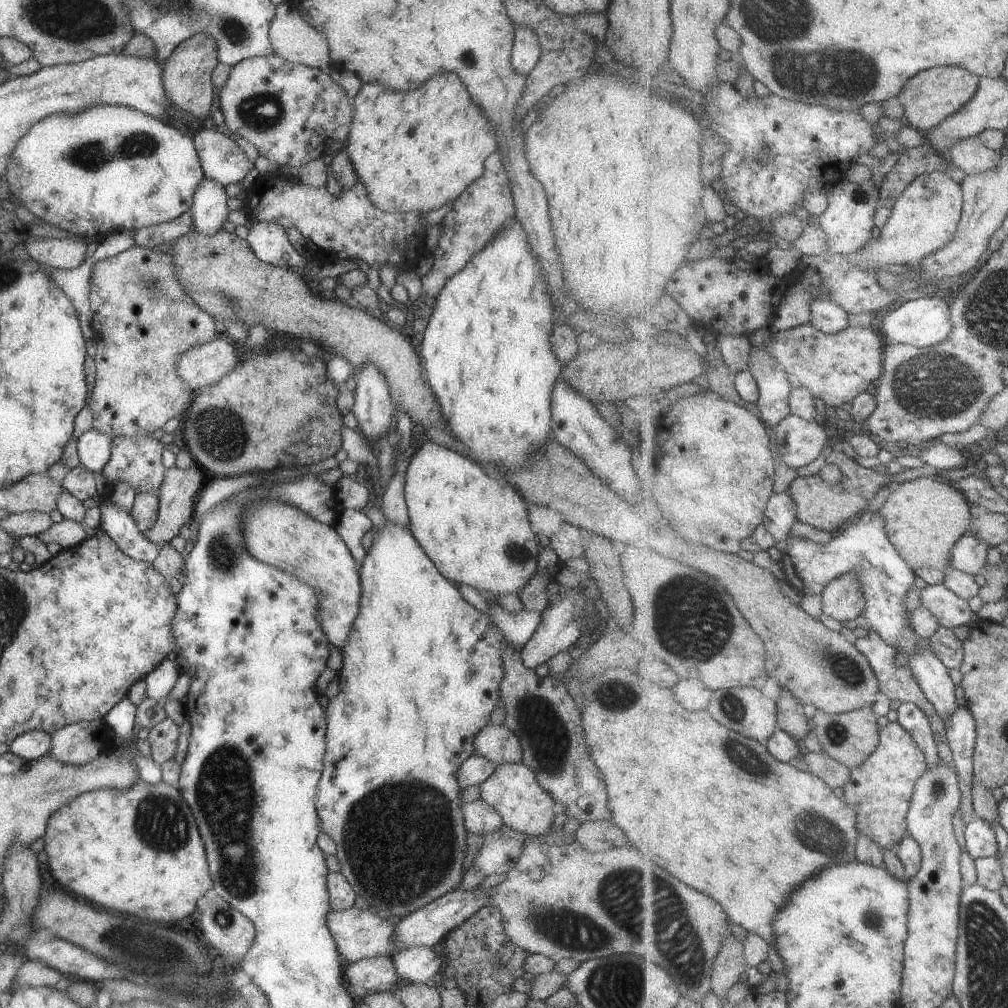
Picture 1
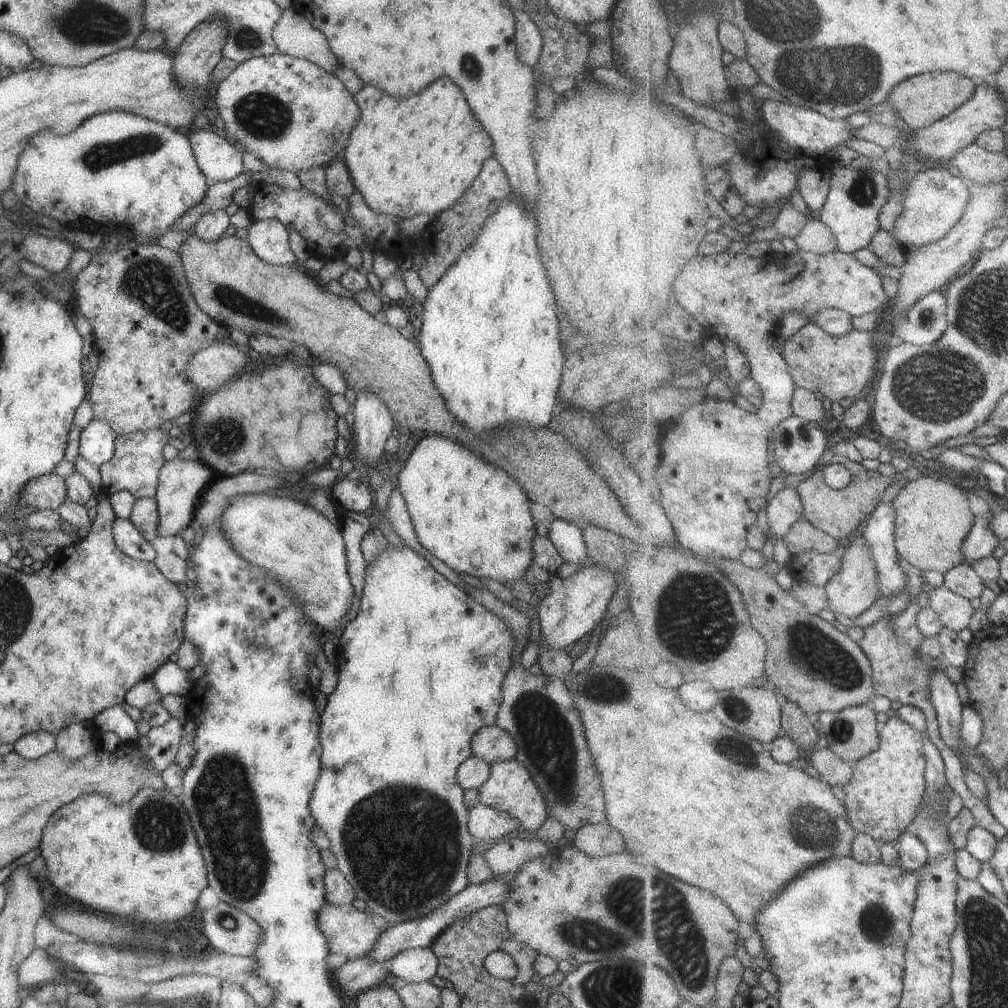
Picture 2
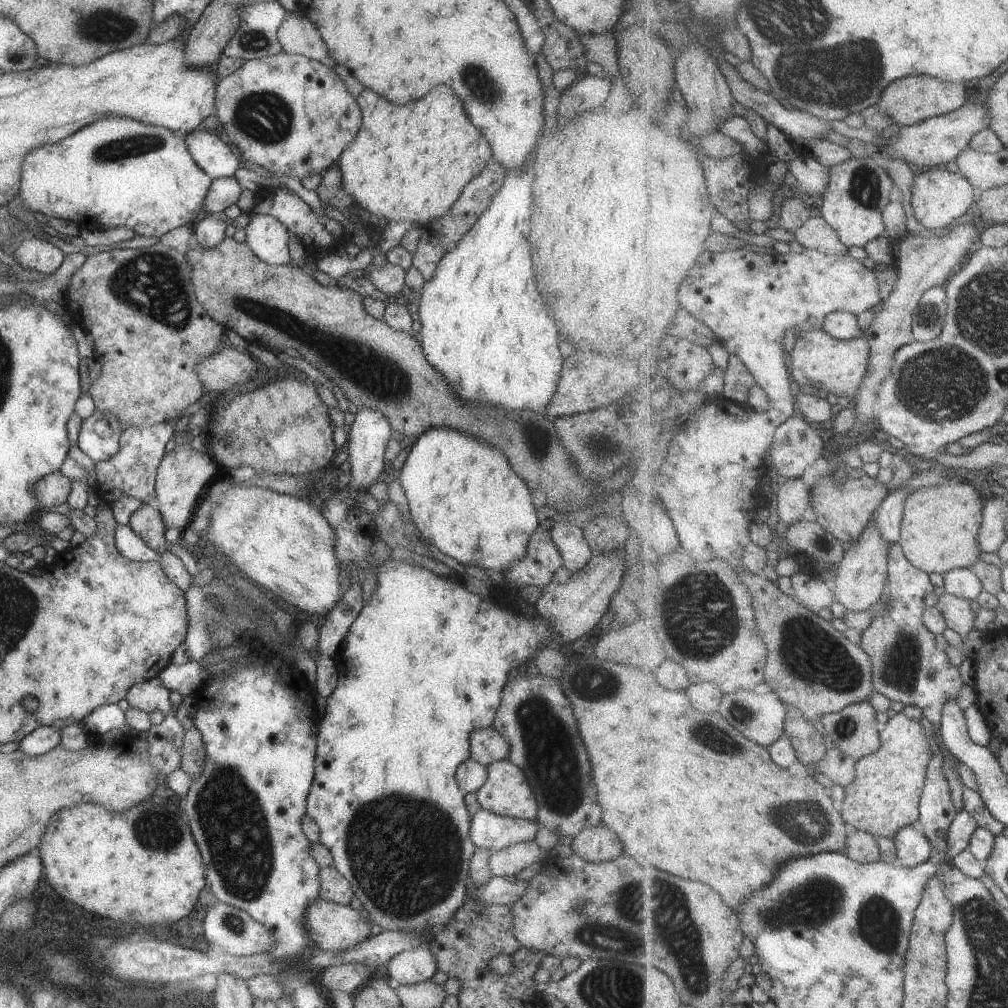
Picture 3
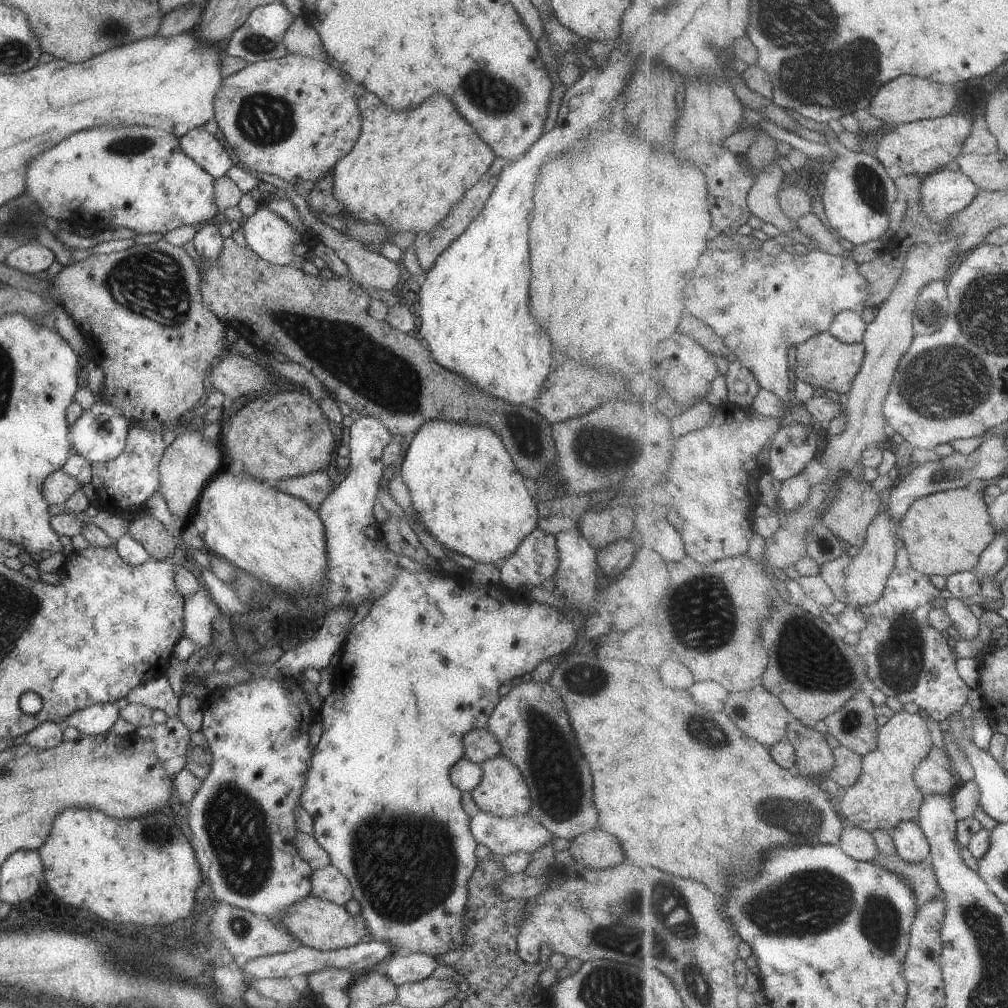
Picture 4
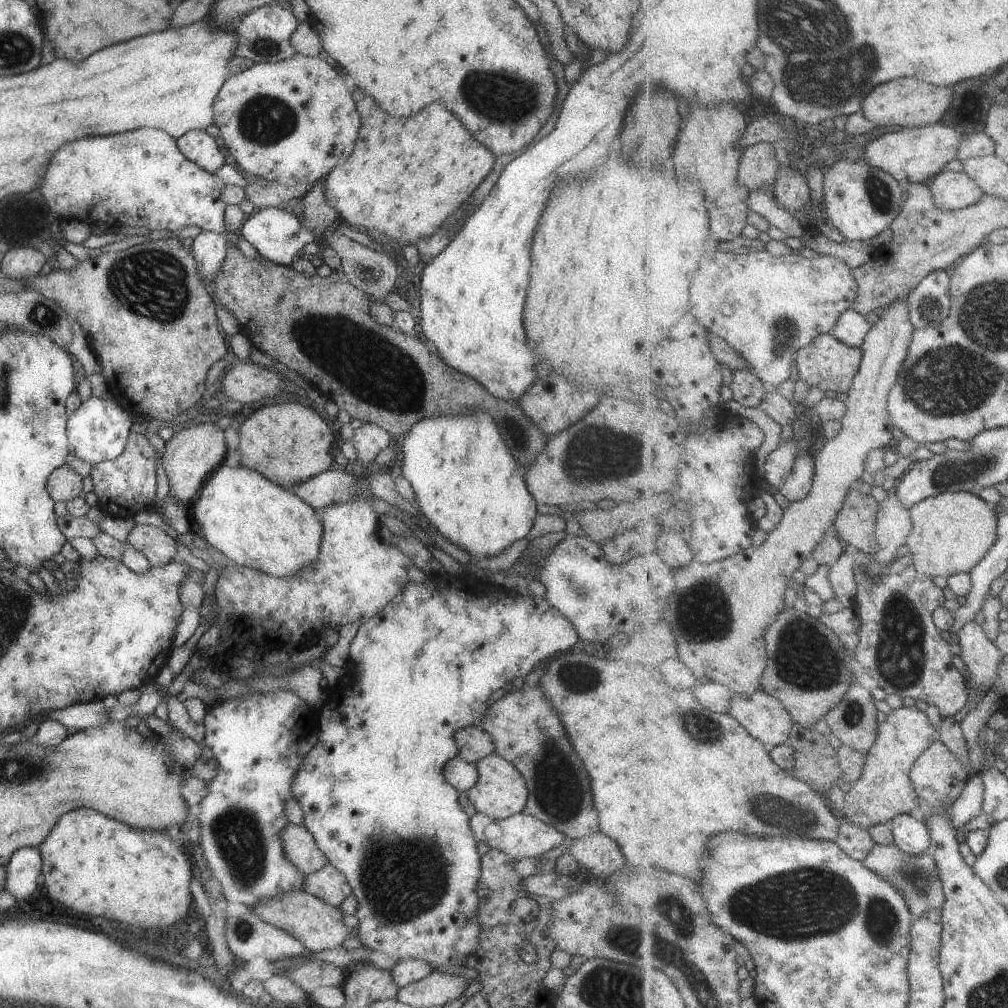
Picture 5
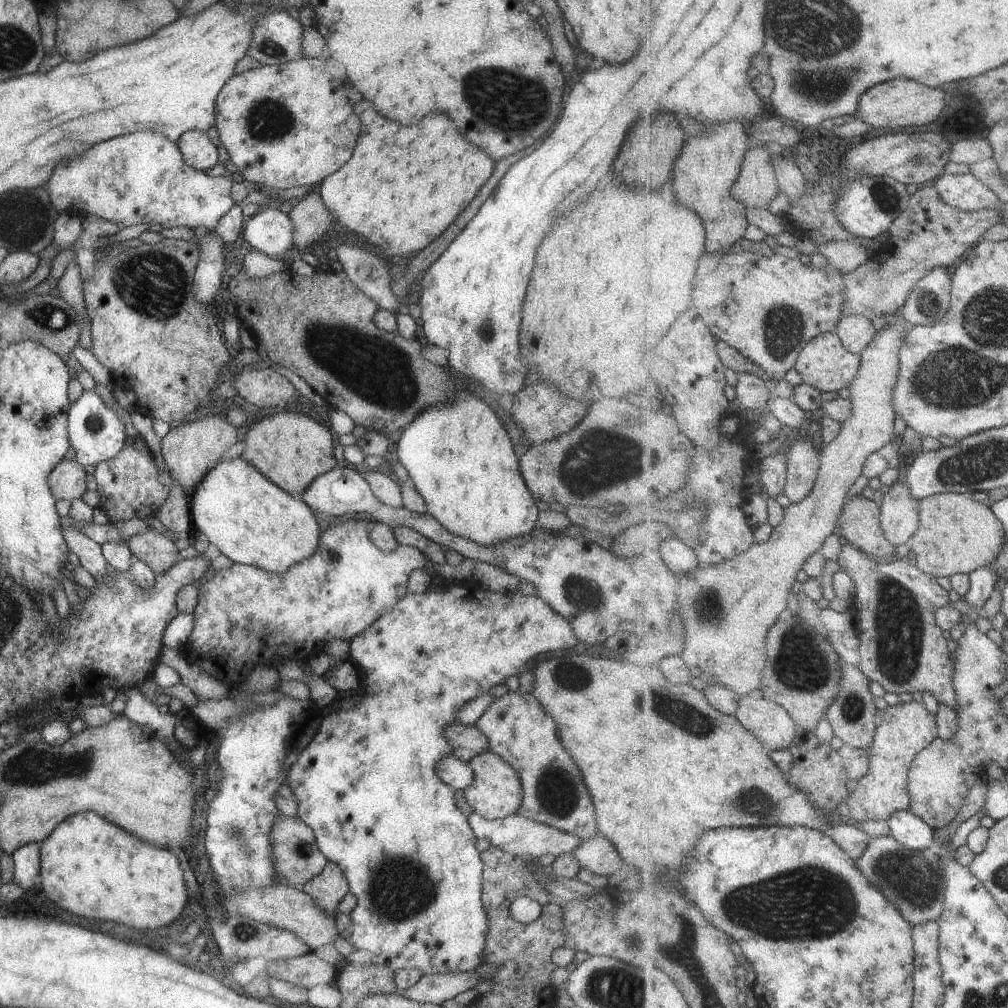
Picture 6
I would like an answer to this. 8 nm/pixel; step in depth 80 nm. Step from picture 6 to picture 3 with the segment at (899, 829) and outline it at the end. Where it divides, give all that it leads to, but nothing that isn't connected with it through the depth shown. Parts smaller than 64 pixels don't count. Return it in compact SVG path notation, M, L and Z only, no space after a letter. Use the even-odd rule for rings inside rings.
M919 825L900 828L893 839L898 848L898 863L905 867L915 868L934 859L934 848L921 832Z

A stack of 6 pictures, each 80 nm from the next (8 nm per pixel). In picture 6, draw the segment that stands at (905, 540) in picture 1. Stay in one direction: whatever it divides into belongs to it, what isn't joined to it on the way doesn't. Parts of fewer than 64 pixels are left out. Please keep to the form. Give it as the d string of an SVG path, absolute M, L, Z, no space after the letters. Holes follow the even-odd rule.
M939 493L920 500L920 523L921 528L910 540L911 552L917 556L917 566L931 576L947 577L959 573L971 574L977 569L990 567L994 560L1004 550L1004 544L1007 541L1004 524L1000 517L989 506L980 501L974 500L971 494L965 493Z

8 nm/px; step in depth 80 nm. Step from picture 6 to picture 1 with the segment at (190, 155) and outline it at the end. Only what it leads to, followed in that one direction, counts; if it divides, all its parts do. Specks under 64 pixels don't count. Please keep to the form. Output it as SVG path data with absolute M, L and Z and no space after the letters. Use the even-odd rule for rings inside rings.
M202 129L193 136L192 141L204 176L223 187L237 183L253 167L229 134Z

